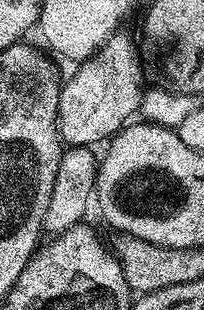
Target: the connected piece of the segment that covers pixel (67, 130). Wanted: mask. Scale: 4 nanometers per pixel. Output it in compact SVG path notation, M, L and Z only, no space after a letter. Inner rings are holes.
M116 33L111 36L110 42L99 51L95 57L84 60L78 64L75 76L64 82L59 89L59 104L57 105L57 129L60 140L68 148L91 147L104 139L110 140L119 134L136 118L139 103L145 97L143 91L143 67L139 64L139 55L131 44L131 39L124 33Z

